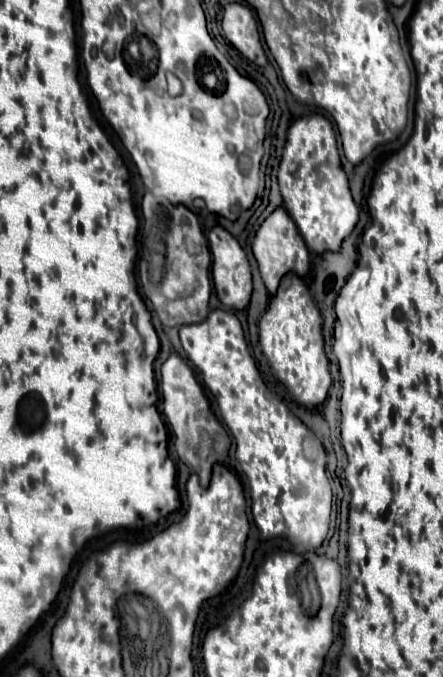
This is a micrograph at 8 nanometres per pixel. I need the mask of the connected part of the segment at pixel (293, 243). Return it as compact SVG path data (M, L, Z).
M278 207L258 229L254 241L252 241L252 251L256 255L258 267L260 267L260 275L264 279L266 289L270 291L270 295L276 293L280 279L294 271L296 275L304 277L310 269L310 253L306 243L302 241L302 235L298 233L298 229L294 229L294 221L290 221L290 215L286 213L284 207Z

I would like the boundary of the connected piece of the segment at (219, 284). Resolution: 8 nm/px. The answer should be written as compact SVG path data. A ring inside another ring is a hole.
M220 225L212 227L212 231L208 233L208 243L210 243L212 259L214 259L212 261L212 279L214 279L218 299L228 309L234 309L234 311L244 309L252 295L252 271L250 271L250 261L248 261L244 249L236 241L236 237Z

